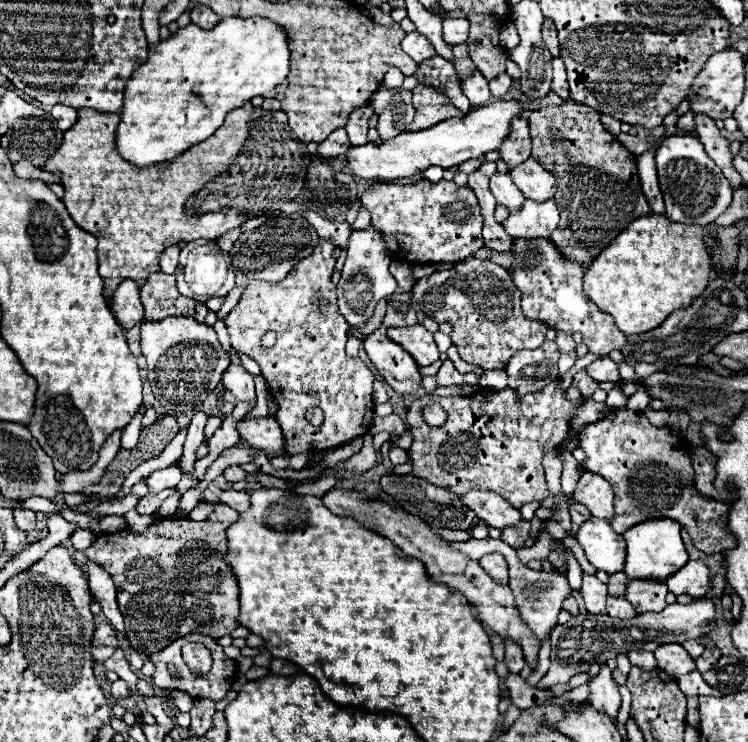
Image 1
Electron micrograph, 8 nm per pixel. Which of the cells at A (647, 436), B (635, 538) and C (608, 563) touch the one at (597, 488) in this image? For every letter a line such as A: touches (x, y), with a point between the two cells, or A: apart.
A: touches (609, 485)
B: apart
C: touches (601, 517)

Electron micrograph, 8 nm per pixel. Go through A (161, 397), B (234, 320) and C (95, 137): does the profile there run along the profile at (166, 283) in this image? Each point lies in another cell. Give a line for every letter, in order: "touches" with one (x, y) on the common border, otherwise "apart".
A: touches (168, 317)
B: apart
C: touches (149, 275)

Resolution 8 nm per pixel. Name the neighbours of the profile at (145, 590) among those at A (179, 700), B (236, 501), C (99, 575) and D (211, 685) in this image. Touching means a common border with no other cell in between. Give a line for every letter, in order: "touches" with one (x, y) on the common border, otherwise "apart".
A: apart
B: touches (228, 506)
C: touches (115, 591)
D: touches (182, 637)

